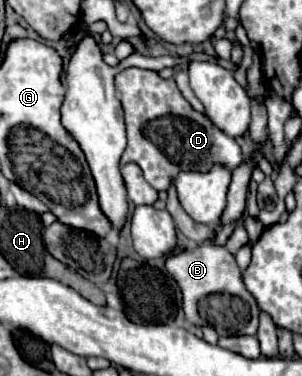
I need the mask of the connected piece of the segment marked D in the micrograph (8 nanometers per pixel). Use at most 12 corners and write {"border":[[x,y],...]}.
{"border":[[126,68],[120,166],[154,190],[180,172],[244,162],[234,138],[194,110],[174,78]]}

